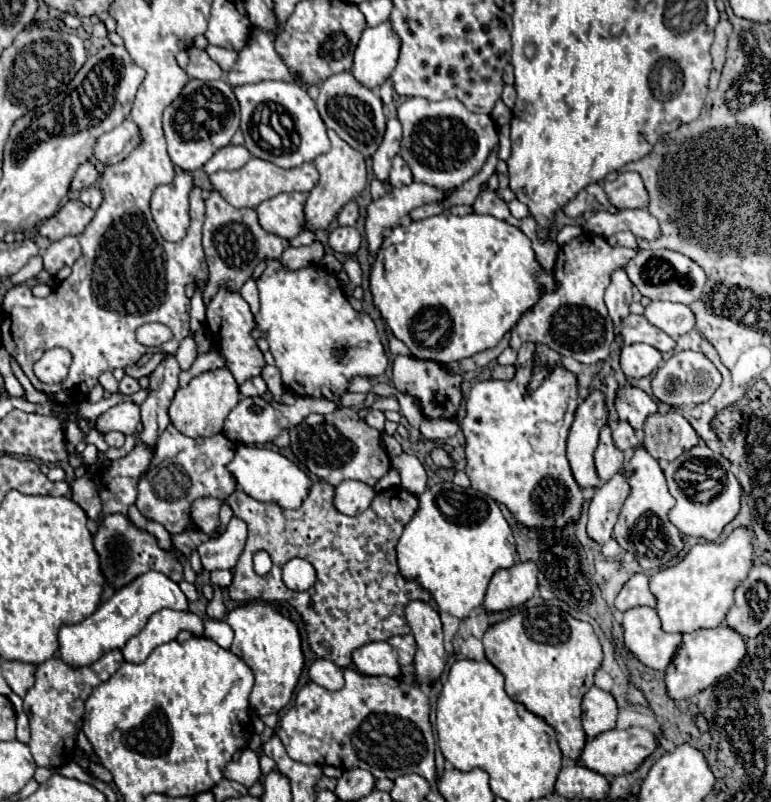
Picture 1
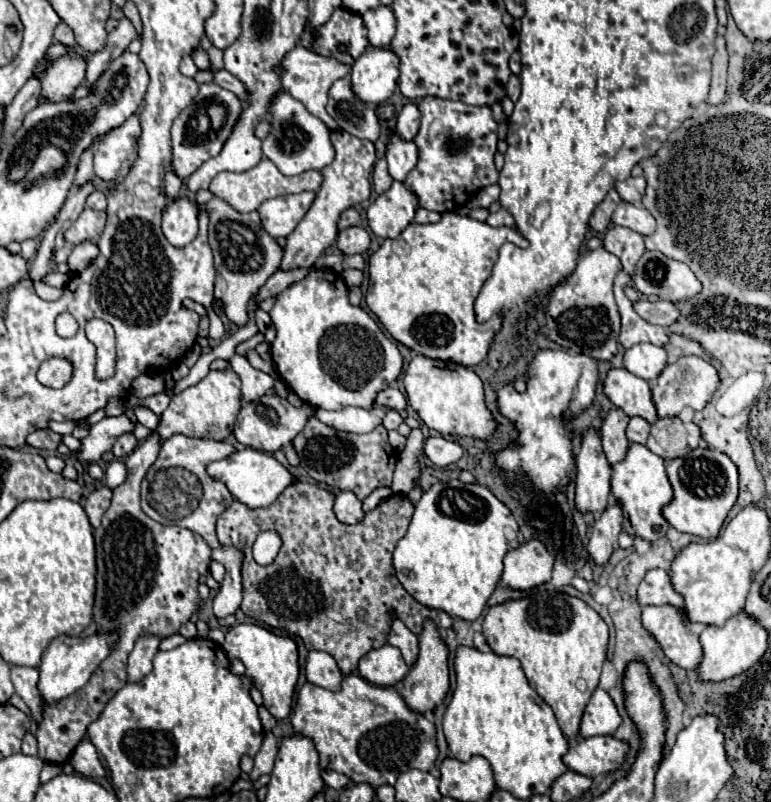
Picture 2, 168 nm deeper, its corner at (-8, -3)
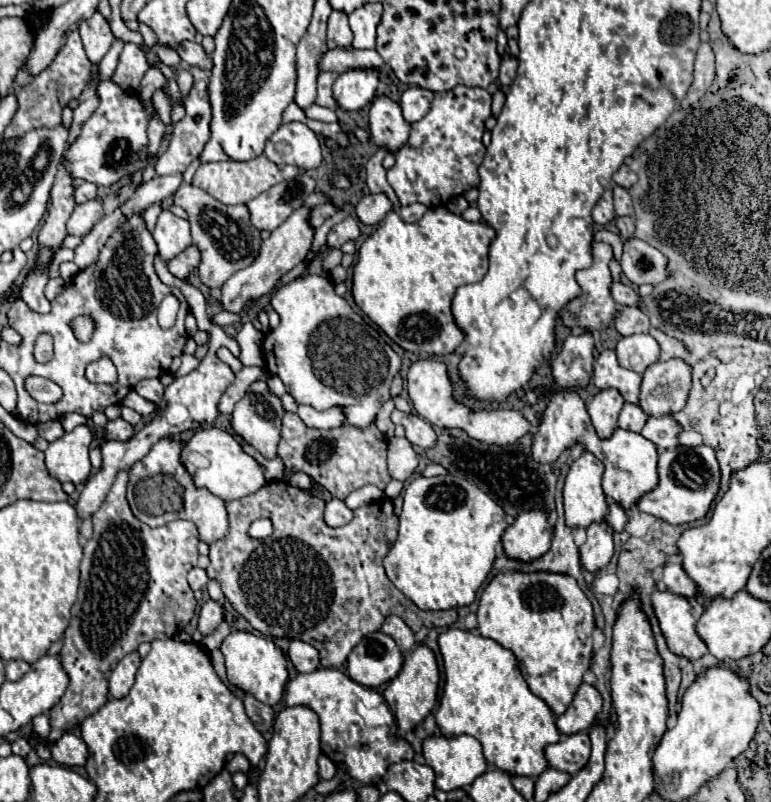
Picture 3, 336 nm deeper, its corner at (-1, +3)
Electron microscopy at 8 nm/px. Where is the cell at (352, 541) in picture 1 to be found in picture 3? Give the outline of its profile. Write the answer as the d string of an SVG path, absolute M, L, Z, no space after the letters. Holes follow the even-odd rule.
M271 481L263 485L257 493L229 501L229 535L211 543L207 575L211 581L221 585L223 595L231 601L233 609L247 619L247 623L267 637L287 637L301 639L319 651L323 667L343 667L351 649L369 633L379 631L383 619L389 613L403 615L401 619L417 633L421 627L451 627L457 621L457 611L421 611L413 601L409 601L385 575L383 559L389 553L393 541L397 539L397 517L393 513L393 503L381 499L373 505L361 507L361 515L347 523L345 527L327 527L323 518L325 502L299 487L285 481ZM257 519L271 519L273 533L267 539L249 537L249 525ZM317 565L325 567L329 575L319 575Z

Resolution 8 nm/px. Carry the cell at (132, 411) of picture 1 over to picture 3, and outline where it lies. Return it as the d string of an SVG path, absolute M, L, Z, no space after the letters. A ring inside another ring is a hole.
M81 425L49 443L45 451L47 473L59 483L71 481L73 485L83 485L91 473L89 443L93 437L93 431Z

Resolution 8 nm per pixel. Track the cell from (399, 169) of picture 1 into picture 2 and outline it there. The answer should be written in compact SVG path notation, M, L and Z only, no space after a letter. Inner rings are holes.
M394 133L386 147L386 159L388 159L388 171L392 179L404 183L404 179L408 177L408 171L416 167L416 159L418 159L416 145L412 141L410 143L400 141L400 137Z

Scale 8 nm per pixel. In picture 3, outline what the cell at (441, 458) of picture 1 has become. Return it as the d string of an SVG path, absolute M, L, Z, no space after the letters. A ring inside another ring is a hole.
M395 409L391 419L395 425L403 425L409 429L409 441L413 445L419 445L419 447L433 447L435 445L437 435L435 435L433 427L425 419L421 419L419 415L415 415L415 413L407 415L407 413L401 413Z

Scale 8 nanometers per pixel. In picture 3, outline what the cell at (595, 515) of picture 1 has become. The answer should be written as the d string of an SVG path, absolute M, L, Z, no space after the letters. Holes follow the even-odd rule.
M593 523L587 529L587 541L583 547L579 547L579 559L581 565L589 573L597 573L605 569L613 557L613 537L605 531L605 523Z

